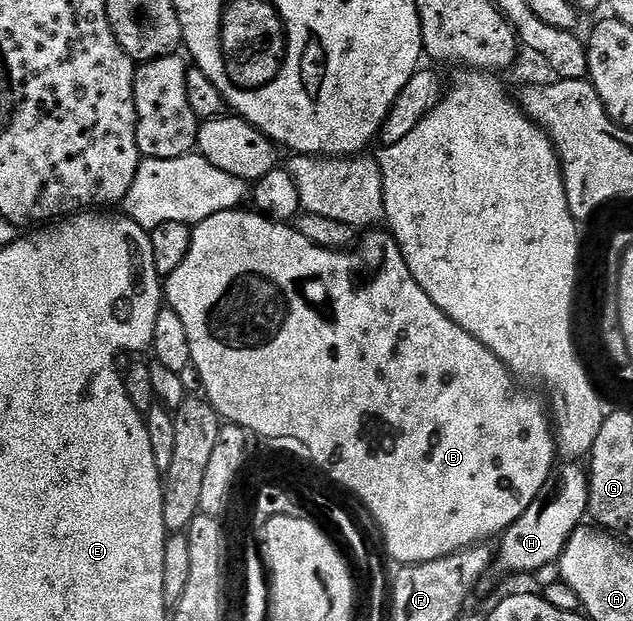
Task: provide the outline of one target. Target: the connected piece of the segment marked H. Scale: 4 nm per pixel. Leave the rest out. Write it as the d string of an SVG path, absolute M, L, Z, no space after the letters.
M561 462L547 478L543 490L527 510L499 537L495 564L505 572L537 572L548 564L556 565L571 534L582 527L589 510L589 473L581 462Z

